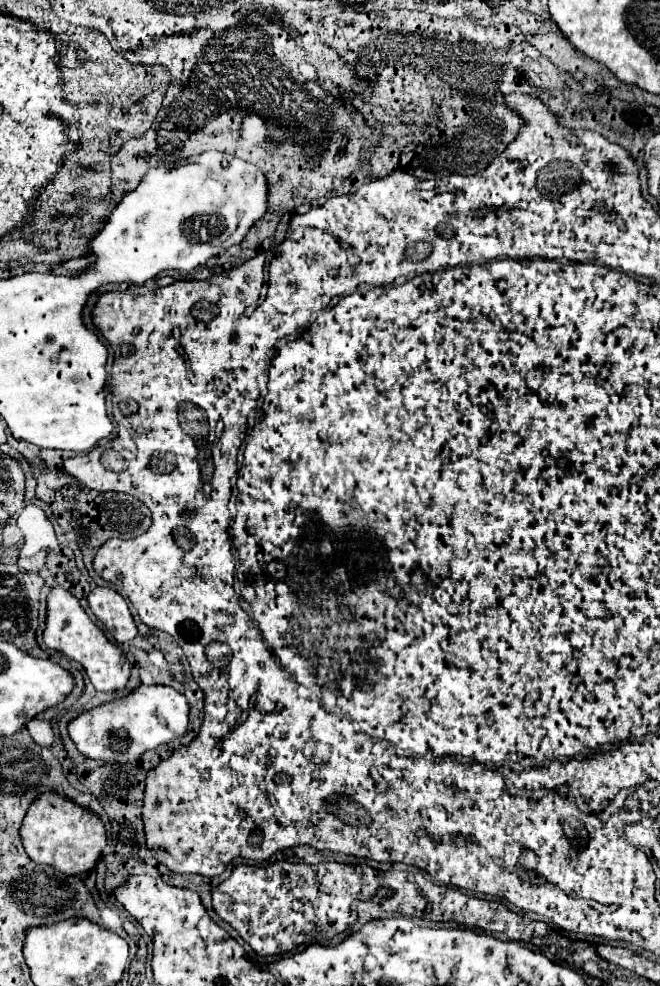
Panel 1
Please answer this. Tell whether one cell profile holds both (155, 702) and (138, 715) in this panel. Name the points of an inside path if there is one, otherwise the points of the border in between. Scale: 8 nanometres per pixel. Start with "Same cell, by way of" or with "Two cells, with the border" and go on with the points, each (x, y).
Same cell, by way of (145, 708)

